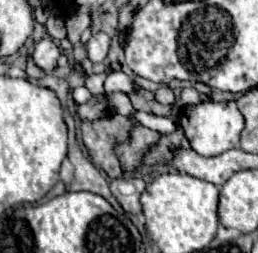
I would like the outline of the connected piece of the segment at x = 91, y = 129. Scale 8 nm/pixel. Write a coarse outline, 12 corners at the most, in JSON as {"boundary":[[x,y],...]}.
{"boundary":[[118,113],[82,123],[92,163],[122,175],[114,149],[140,123]]}

